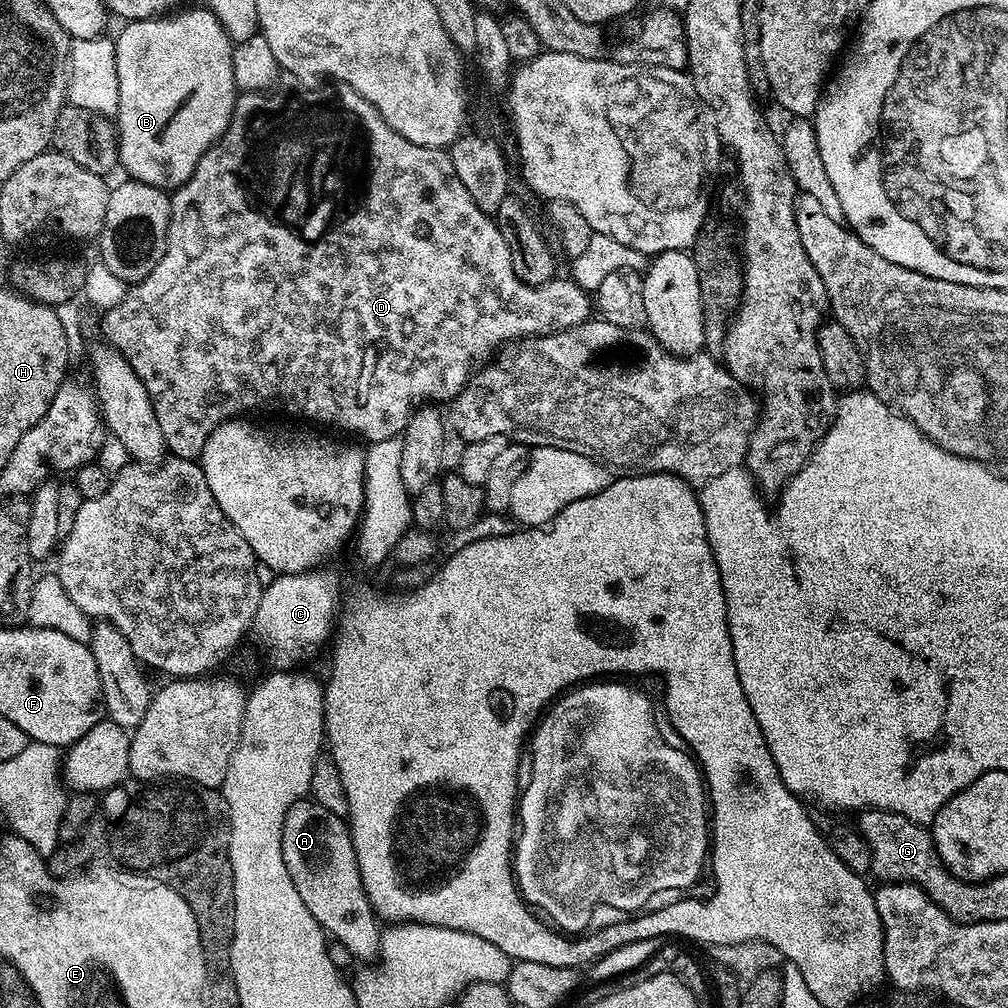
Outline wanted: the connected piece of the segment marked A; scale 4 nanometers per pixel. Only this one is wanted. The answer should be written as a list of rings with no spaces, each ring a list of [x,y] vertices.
[[[297,798],[282,822],[282,858],[294,890],[298,890],[306,910],[314,914],[325,933],[350,955],[364,960],[360,962],[375,961],[380,954],[382,931],[376,926],[378,918],[360,885],[352,834],[345,817],[326,810],[317,800]]]

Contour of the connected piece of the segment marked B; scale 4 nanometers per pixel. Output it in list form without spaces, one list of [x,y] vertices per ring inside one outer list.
[[[201,6],[186,18],[180,18],[176,24],[167,24],[169,21],[164,18],[155,20],[133,20],[123,25],[124,30],[120,37],[115,37],[116,65],[118,66],[118,110],[114,117],[118,125],[118,164],[122,169],[128,171],[127,175],[136,180],[139,184],[160,188],[163,190],[175,190],[181,184],[186,183],[194,174],[202,154],[212,147],[221,136],[228,130],[228,124],[232,121],[232,111],[236,109],[238,99],[238,89],[234,70],[232,69],[232,49],[227,36],[224,35],[220,23],[216,20],[216,15],[207,7]]]

